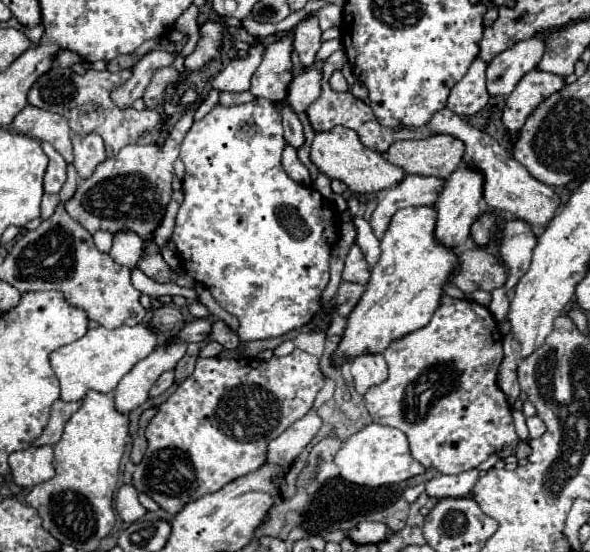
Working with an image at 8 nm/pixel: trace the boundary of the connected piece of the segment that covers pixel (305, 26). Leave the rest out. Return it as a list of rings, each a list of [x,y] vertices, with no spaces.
[[[315,16],[301,20],[295,26],[293,46],[295,46],[295,52],[299,54],[299,66],[309,68],[315,64],[315,56],[321,46],[321,28],[319,28],[319,22]]]

